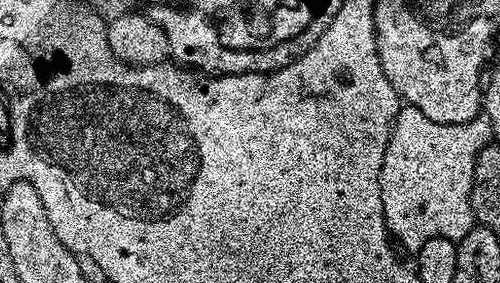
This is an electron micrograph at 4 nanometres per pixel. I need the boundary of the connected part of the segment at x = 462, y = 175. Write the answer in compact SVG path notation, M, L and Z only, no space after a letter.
M406 105L404 115L394 117L395 126L400 127L406 113L406 145L398 146L398 137L392 135L386 143L383 165L378 176L378 194L381 197L383 215L390 235L404 245L410 254L417 251L432 238L446 238L458 243L475 226L471 211L471 185L474 182L475 151L482 139L470 134L471 124L442 124L422 116L419 108Z

